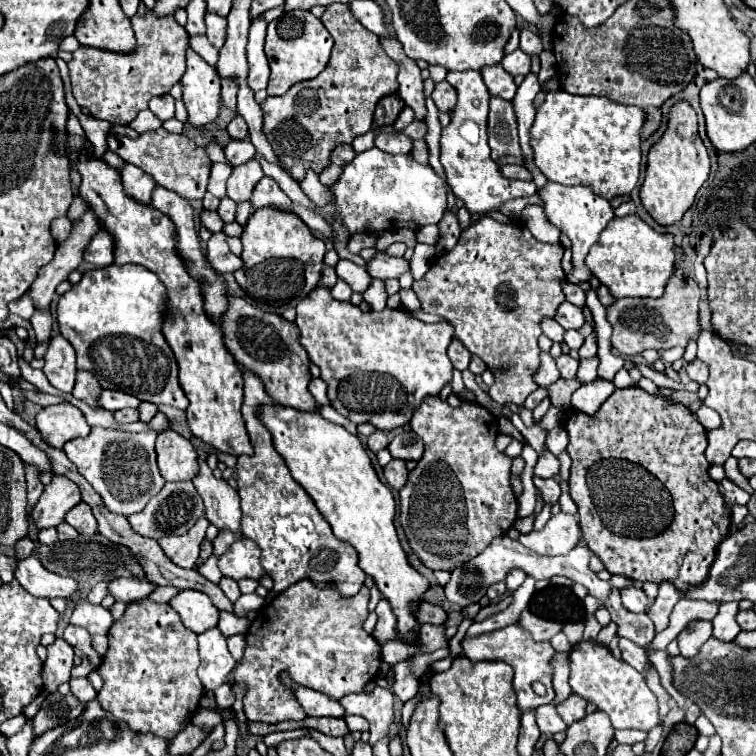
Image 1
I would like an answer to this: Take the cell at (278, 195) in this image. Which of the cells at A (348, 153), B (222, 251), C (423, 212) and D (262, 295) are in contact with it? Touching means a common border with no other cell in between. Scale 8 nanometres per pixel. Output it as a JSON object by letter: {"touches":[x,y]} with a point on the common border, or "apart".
{"A":"apart","B":"apart","C":{"touches":[280,188]},"D":{"touches":[272,208]}}

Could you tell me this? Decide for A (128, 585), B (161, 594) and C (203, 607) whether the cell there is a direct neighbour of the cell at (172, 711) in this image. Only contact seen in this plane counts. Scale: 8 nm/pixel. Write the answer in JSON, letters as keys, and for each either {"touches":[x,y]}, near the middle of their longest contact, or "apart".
{"A":{"touches":[137,600]},"B":{"touches":[156,602]},"C":{"touches":[181,619]}}

